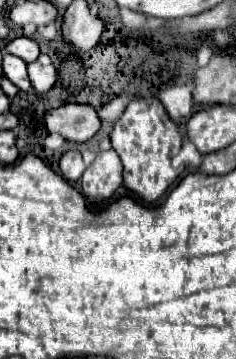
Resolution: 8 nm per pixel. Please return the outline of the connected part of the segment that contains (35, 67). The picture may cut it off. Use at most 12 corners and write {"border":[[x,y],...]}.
{"border":[[28,64],[32,88],[40,94],[56,84],[52,64]]}

